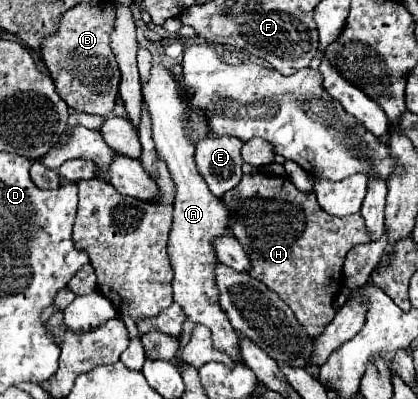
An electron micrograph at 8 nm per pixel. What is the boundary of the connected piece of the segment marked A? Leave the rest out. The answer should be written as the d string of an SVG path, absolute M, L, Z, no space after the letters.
M159 57L153 59L153 65L151 65L151 79L149 79L147 85L143 85L143 99L145 99L145 103L147 103L147 107L149 107L149 113L151 113L151 119L153 119L153 141L155 141L157 153L159 153L159 157L167 163L167 167L169 167L169 171L171 171L171 179L173 179L175 185L177 185L177 195L175 195L175 203L173 203L173 227L171 227L171 233L169 233L169 257L171 257L171 267L173 267L173 271L175 271L175 277L173 277L173 299L175 299L177 305L181 305L181 309L183 309L183 313L185 313L185 325L183 325L183 331L181 331L181 337L179 337L179 347L189 343L189 337L191 337L191 333L193 333L193 325L205 325L205 327L209 327L211 333L213 333L213 345L217 345L217 349L225 349L225 353L229 353L229 357L233 357L235 363L241 363L241 361L237 361L235 329L229 325L229 319L225 317L225 311L219 307L219 293L217 293L217 283L215 283L215 267L217 267L219 261L217 261L217 255L215 255L215 249L213 249L213 239L217 239L217 237L221 237L221 235L225 235L225 233L229 231L229 215L231 215L231 213L229 213L229 209L225 207L225 203L223 203L219 197L215 197L213 193L209 193L209 187L205 185L205 179L201 177L201 173L197 173L197 167L195 167L195 161L193 161L195 147L187 141L185 131L183 131L183 117L185 117L185 111L183 111L183 101L179 99L177 81L175 81L173 75L169 73L169 69L165 69L165 67L159 63Z

